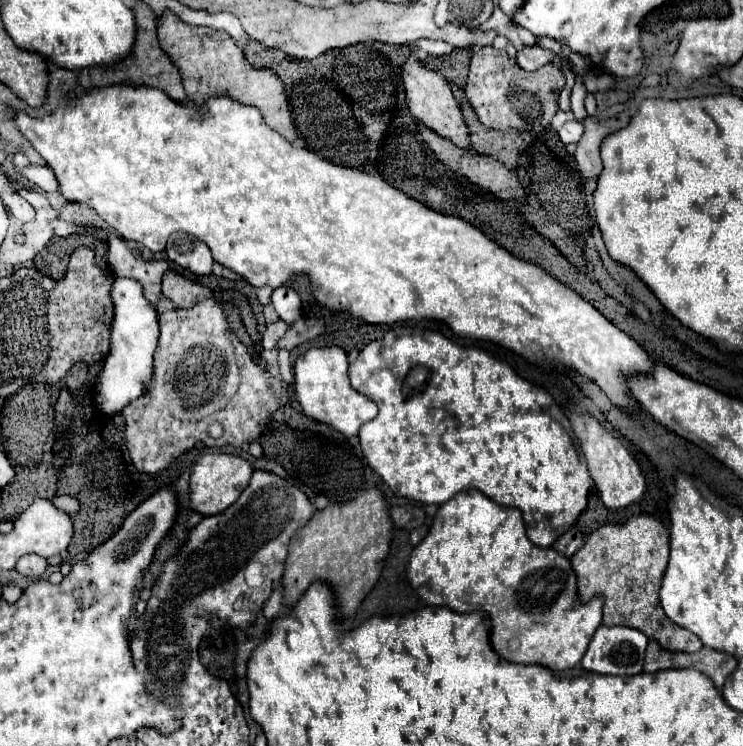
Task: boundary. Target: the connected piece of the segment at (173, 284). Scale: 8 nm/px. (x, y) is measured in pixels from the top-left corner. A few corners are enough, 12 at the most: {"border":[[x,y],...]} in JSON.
{"border":[[168,270],[162,294],[178,308],[210,298],[208,286]]}

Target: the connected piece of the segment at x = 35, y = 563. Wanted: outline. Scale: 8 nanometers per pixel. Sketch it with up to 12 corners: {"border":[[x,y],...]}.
{"border":[[26,554],[16,564],[18,574],[42,578],[48,562]]}

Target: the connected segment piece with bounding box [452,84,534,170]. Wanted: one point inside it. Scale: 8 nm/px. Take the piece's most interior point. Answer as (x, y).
(505, 148)

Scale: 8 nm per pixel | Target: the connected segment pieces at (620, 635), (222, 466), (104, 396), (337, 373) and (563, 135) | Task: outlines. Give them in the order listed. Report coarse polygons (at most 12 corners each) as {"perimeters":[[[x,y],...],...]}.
{"perimeters":[[[600,626],[582,658],[598,674],[636,676],[648,638]],[[204,454],[190,476],[190,508],[214,516],[248,486],[252,466]],[[134,278],[112,286],[110,354],[96,380],[112,416],[152,382],[158,312]],[[338,346],[294,362],[302,412],[346,436],[378,414]],[[572,120],[560,128],[564,144],[578,142],[582,138],[582,122]]]}

